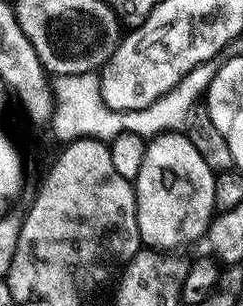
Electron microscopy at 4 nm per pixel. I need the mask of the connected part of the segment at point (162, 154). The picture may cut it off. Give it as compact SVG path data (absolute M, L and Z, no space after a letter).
M159 131L150 138L145 151L145 160L141 162L141 171L137 171L133 182L136 197L137 227L139 240L147 247L167 247L178 241L179 236L191 237L194 233L202 234L215 213L213 187L215 173L207 166L205 159L197 152L197 147L183 131Z

